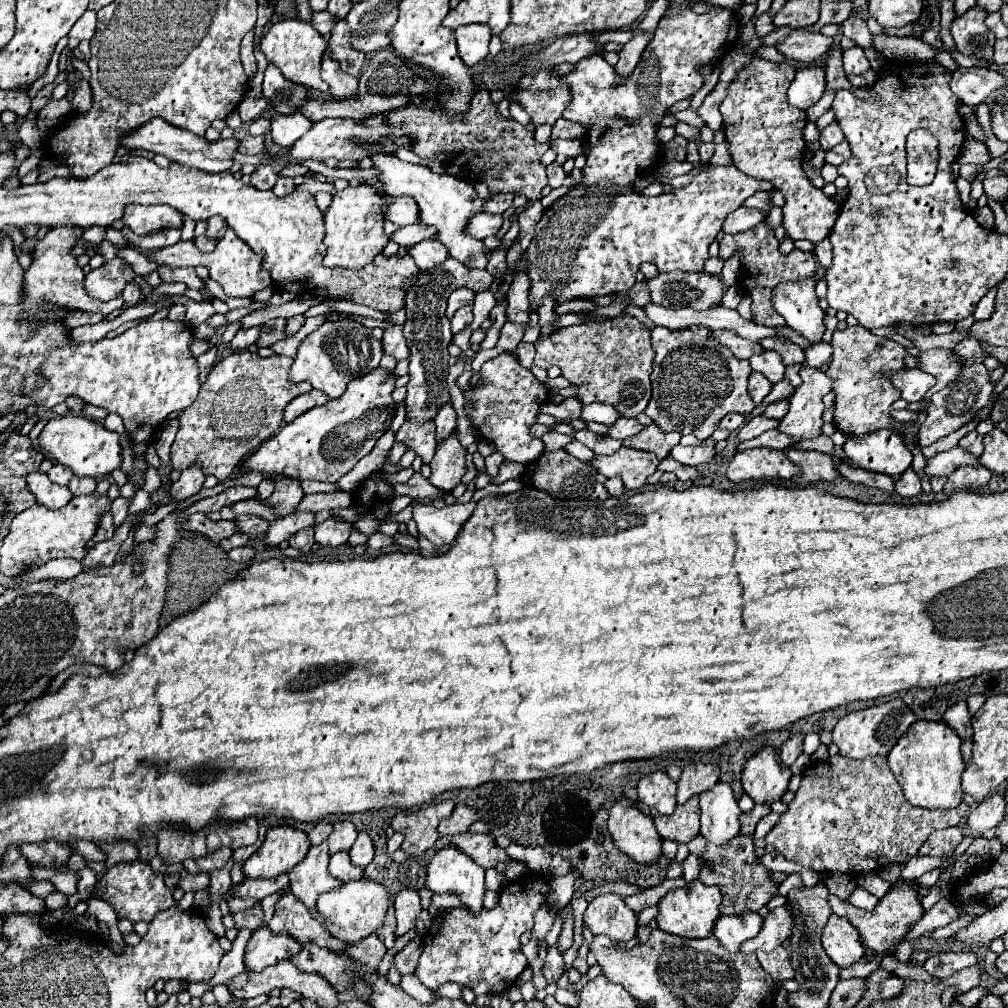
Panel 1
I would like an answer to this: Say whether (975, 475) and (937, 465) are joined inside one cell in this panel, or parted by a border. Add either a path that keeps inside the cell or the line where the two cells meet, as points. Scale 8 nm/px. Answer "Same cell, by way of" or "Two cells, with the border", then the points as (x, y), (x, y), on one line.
Two cells, with the border (947, 477), (950, 476), (950, 474), (952, 474), (952, 472), (954, 472), (954, 470), (956, 468), (959, 468), (960, 466), (978, 465), (979, 463)

